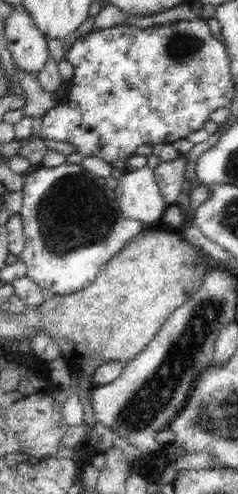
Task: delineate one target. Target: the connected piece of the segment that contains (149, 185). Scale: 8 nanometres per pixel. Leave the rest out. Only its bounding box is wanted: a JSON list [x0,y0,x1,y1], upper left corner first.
[114,166,169,226]

